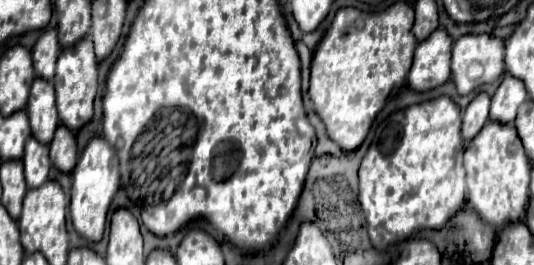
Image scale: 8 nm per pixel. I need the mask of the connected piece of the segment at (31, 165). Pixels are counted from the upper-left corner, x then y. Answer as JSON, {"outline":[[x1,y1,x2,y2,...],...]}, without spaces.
{"outline":[[30,138,26,142,22,164,24,164,24,176,26,176,28,188,38,188,40,184,44,184,50,172,48,146,40,144,36,138]]}

